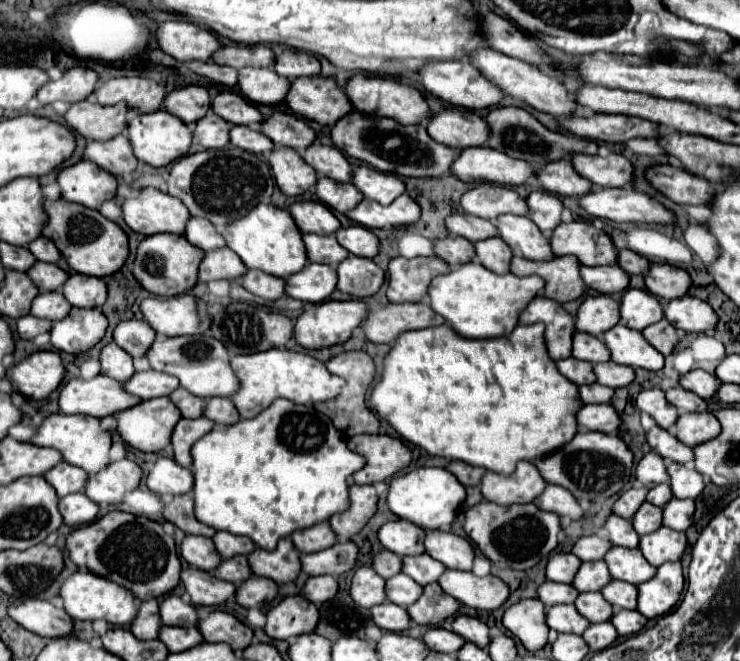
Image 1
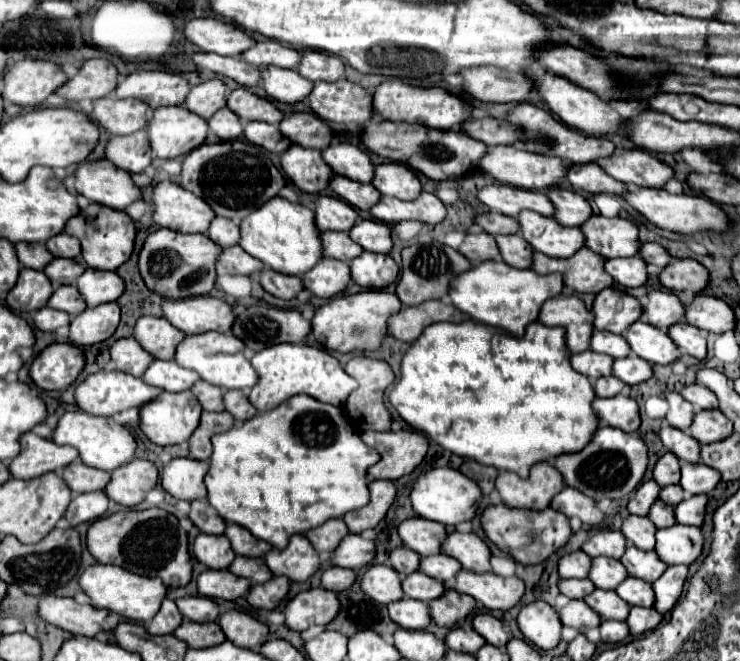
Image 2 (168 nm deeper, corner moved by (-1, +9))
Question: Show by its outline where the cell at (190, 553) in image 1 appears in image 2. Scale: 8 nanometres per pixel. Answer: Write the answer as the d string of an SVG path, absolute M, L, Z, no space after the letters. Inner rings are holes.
M199 534L193 542L193 556L207 564L207 568L225 570L233 562L235 552L231 550L231 544L225 536Z

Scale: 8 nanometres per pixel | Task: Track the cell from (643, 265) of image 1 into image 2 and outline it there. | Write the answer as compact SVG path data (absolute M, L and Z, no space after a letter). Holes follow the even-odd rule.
M641 244L639 248L639 256L647 262L647 264L655 264L659 268L665 268L669 262L669 254L663 246L659 244Z

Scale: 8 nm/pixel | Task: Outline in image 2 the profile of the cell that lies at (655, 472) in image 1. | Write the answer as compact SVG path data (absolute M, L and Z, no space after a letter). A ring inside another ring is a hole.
M667 452L663 454L655 468L653 468L653 480L659 486L669 486L669 484L679 484L679 468L677 468L677 456Z

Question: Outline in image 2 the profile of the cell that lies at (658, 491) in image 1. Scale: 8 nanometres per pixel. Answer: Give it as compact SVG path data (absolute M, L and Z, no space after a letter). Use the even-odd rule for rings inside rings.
M673 484L673 486L663 486L661 492L659 492L659 498L661 498L663 502L671 504L671 506L679 504L679 500L683 500L683 496L685 496L683 488L681 488L681 486L675 486L675 484Z

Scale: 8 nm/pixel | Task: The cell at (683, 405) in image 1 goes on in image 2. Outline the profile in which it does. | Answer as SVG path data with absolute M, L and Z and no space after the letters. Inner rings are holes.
M691 384L691 386L685 386L681 390L681 396L685 400L689 400L697 410L709 410L709 408L717 408L717 396L707 390L705 386L699 386L699 384Z

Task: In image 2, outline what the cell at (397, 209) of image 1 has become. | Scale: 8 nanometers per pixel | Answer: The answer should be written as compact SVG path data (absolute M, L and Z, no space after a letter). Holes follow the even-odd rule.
M421 192L415 200L399 200L381 196L377 204L371 206L369 214L381 222L401 222L419 220L425 224L437 224L445 218L445 206L435 194Z

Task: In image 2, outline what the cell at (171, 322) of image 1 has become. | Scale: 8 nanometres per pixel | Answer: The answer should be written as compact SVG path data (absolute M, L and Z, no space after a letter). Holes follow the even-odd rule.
M209 294L179 300L163 300L163 316L183 334L201 334L209 330L227 332L235 320L231 306Z

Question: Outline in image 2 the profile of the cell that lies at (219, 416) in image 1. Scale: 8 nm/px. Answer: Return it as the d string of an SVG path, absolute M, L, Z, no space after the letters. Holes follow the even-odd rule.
M227 390L223 394L223 404L225 404L225 410L237 422L243 422L243 420L247 420L247 418L257 414L257 410L251 406L251 402L245 396L245 392L241 392L241 390Z

